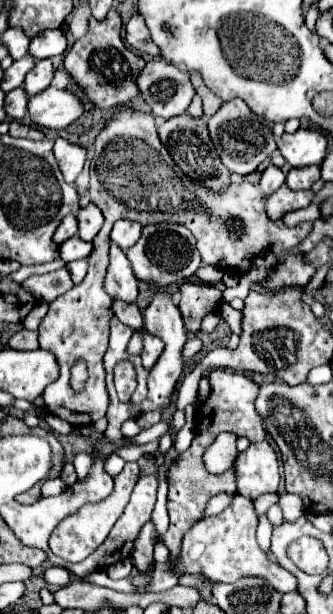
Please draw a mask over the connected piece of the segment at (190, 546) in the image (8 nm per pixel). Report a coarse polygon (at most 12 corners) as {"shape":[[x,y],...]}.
{"shape":[[253,500],[185,534],[177,574],[213,582],[269,578],[281,594],[297,578],[267,558],[255,540]]}

